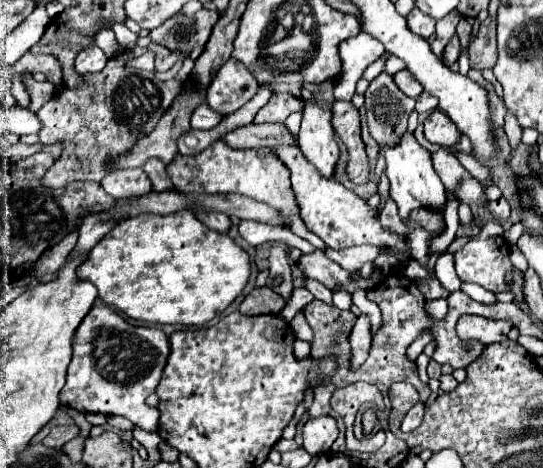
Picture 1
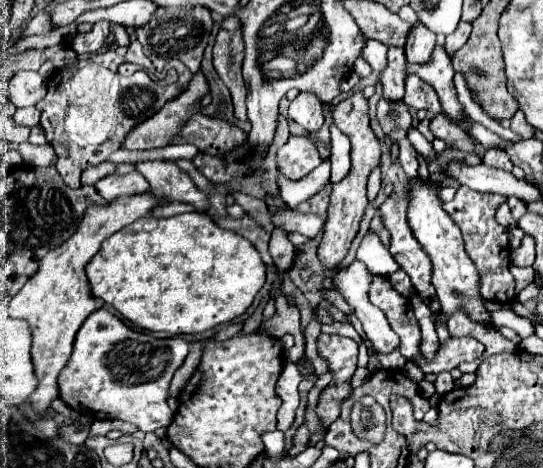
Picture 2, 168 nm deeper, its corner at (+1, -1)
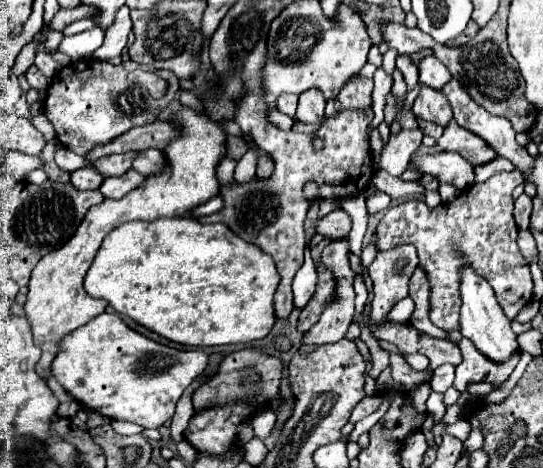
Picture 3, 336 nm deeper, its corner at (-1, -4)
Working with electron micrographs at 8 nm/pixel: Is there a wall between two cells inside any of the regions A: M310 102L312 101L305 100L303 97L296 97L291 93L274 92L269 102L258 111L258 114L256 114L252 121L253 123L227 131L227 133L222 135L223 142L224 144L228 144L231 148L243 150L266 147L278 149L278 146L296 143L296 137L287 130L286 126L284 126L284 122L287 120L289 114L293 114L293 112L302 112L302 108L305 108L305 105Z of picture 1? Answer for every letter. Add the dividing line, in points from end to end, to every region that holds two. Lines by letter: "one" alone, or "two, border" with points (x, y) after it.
A: two, border (253, 123), (268, 123), (283, 124)

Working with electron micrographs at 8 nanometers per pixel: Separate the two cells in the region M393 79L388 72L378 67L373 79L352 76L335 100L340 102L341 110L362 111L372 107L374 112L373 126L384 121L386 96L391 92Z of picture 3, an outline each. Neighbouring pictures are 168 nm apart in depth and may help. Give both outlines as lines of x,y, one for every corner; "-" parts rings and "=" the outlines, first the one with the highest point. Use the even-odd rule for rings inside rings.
378,67
373,77
373,91
371,100
374,112
373,126
377,126
384,121
384,108
386,106
386,96
391,92
393,79
388,72
=
352,76
350,81
345,86
342,86
341,92
338,93
335,100
340,102
341,110
362,111
364,108
372,107
372,91
372,78

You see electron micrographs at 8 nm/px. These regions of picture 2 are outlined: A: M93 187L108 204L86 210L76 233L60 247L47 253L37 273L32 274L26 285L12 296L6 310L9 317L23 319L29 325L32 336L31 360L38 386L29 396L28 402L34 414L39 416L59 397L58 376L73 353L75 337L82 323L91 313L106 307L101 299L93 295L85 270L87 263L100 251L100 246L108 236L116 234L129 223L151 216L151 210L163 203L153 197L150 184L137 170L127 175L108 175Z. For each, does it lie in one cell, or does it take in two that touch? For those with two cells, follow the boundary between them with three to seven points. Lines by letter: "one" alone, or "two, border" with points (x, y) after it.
A: two, border (149, 192), (118, 196), (108, 203)

